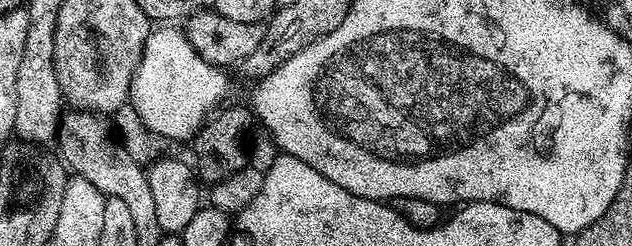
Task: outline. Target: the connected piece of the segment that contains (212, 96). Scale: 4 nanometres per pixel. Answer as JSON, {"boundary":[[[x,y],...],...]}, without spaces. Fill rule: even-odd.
{"boundary":[[[156,27],[145,42],[145,50],[131,83],[129,104],[135,107],[140,122],[153,135],[163,135],[167,140],[190,141],[208,117],[224,103],[228,73],[205,62],[205,58],[201,58],[188,42],[186,31],[179,29],[178,32],[175,28],[178,27]]]}

